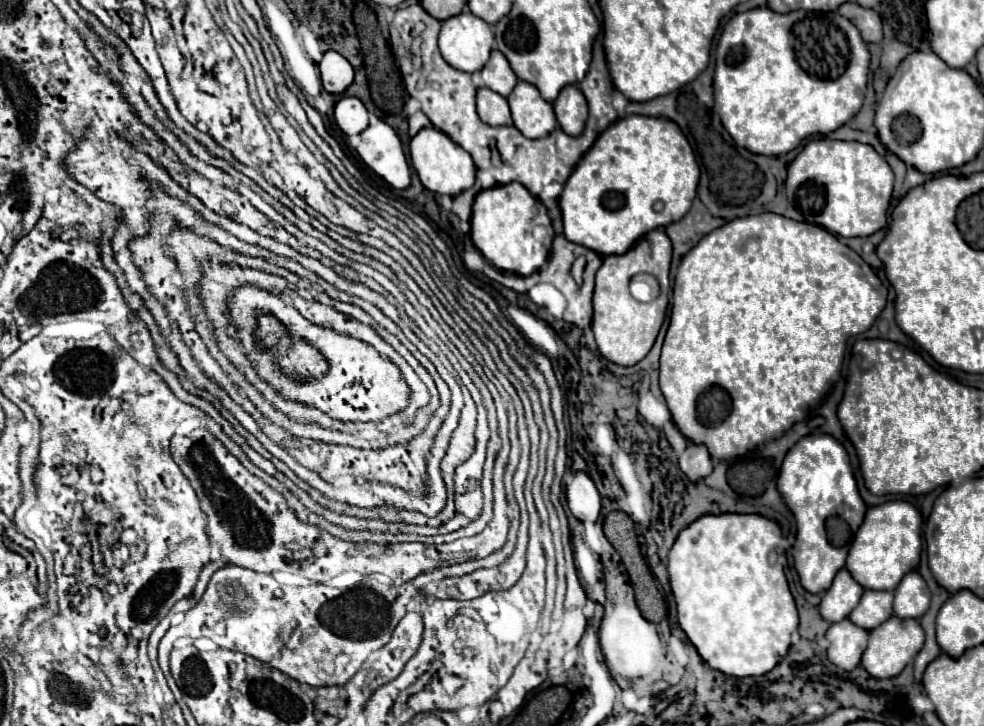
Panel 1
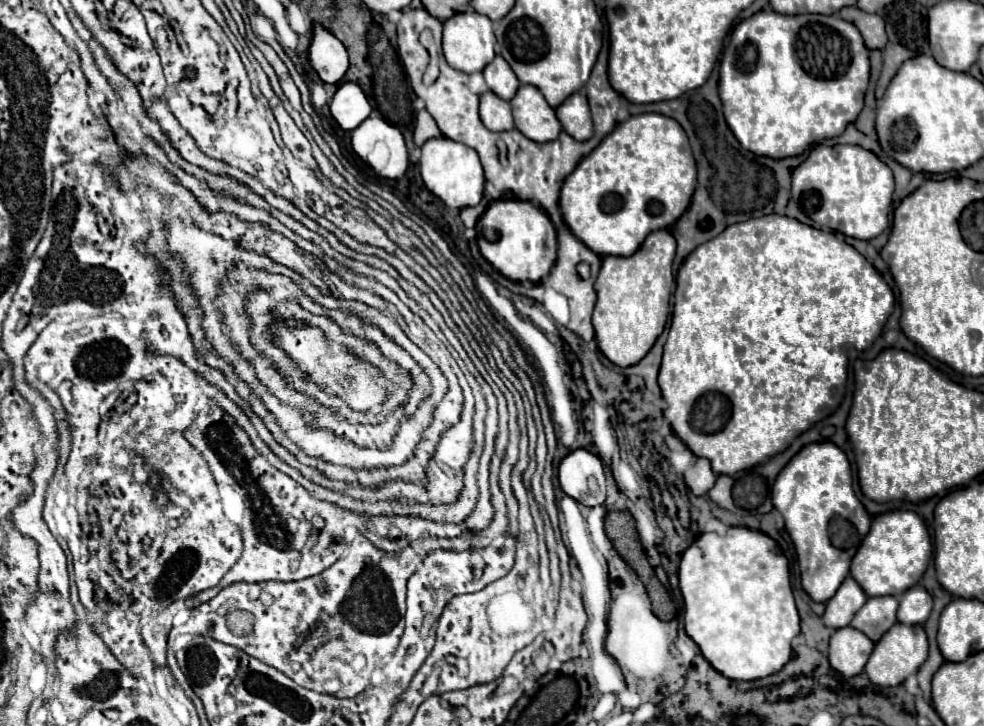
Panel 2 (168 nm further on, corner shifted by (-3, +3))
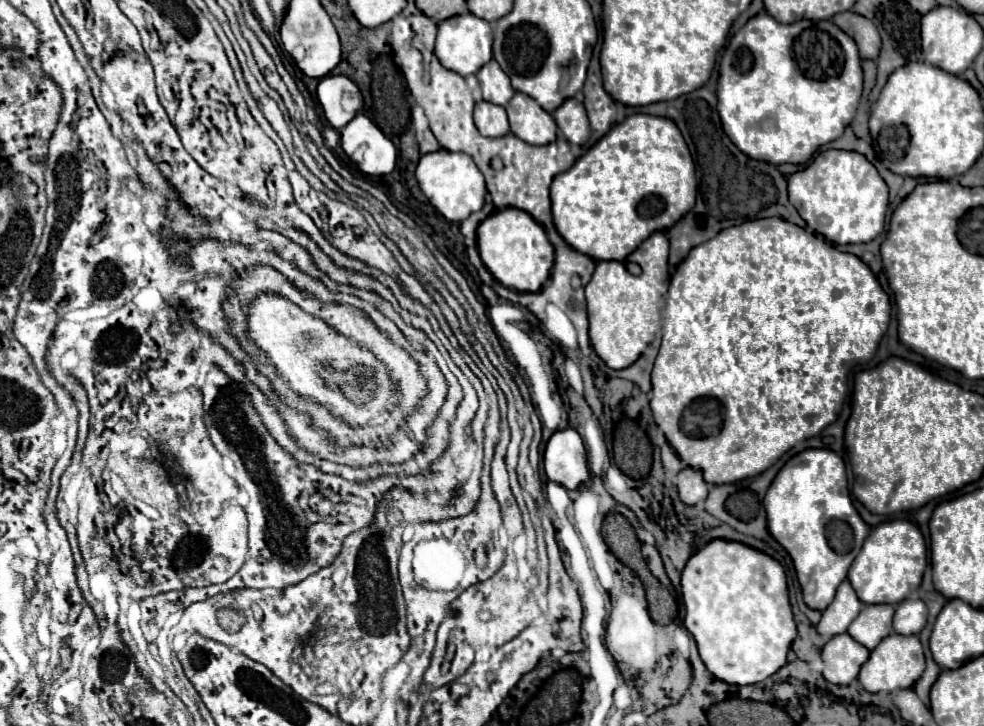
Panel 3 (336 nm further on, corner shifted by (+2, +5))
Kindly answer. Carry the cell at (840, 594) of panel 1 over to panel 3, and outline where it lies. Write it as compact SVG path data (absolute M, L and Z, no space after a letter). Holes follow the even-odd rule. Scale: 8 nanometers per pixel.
M844 581L836 591L834 601L822 613L822 619L816 625L818 633L826 639L830 639L834 635L840 635L840 633L846 633L848 625L852 623L852 619L856 619L860 609L862 609L860 599L856 599L856 593L852 591L852 585L848 581Z

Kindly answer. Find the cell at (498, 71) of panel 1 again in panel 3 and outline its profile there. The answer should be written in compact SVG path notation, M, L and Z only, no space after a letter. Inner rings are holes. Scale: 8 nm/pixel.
M494 59L490 63L486 63L476 73L476 79L480 83L484 101L490 101L490 103L496 103L496 105L506 105L514 95L514 89L510 85L508 75L500 69L500 65Z

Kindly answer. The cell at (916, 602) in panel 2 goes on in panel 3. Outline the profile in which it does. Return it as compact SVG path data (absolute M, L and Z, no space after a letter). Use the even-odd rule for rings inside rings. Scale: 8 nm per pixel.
M908 597L904 603L896 605L896 615L894 615L894 631L900 635L918 635L922 627L926 625L928 609L924 601L918 597Z

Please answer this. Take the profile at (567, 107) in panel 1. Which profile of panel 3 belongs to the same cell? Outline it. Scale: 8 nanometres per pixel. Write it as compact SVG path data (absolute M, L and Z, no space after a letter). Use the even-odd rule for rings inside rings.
M566 99L554 113L552 113L558 129L562 135L574 143L574 145L584 145L590 139L590 123L586 109L580 101L576 99Z

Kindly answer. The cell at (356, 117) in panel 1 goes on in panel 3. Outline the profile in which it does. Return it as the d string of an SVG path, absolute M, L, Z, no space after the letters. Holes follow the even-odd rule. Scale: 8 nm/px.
M328 75L320 79L316 97L324 109L328 123L334 129L342 129L364 107L360 89L344 75Z

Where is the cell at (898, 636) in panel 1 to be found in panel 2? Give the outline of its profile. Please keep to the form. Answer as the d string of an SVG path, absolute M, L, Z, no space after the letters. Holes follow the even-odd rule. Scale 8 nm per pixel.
M895 623L885 637L881 637L881 641L875 643L875 649L865 665L865 673L871 679L871 683L881 685L881 687L893 687L903 683L909 675L913 675L919 665L927 659L927 635L925 629L921 625L901 625Z

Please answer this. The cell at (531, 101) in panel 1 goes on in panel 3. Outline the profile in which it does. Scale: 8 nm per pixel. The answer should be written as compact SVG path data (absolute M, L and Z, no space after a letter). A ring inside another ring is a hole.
M516 93L506 105L510 131L530 143L530 145L548 145L556 141L556 123L550 113L546 113L532 97Z

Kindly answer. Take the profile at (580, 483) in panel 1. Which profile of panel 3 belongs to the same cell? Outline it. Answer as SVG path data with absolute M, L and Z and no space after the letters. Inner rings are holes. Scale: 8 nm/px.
M558 429L552 433L544 449L544 471L550 481L566 489L578 489L588 481L588 459L578 431Z

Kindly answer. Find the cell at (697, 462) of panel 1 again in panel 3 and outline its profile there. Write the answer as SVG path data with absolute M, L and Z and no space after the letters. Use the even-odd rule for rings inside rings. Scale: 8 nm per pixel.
M690 467L682 469L678 475L678 497L684 505L698 505L708 497L708 483L702 479L700 471Z

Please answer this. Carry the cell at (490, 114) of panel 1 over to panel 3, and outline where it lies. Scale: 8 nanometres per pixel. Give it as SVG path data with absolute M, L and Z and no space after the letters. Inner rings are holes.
M478 101L474 107L474 125L484 137L504 137L510 133L506 111L500 105Z

